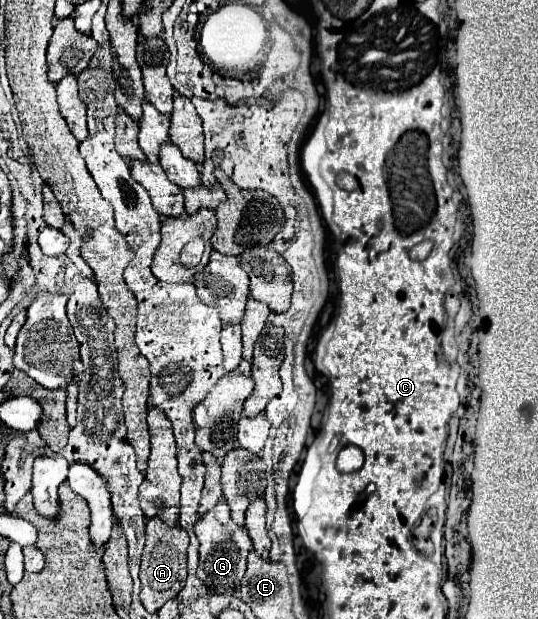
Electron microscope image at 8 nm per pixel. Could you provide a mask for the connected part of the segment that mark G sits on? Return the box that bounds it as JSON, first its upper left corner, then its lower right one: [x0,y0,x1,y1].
[194,499,252,595]

